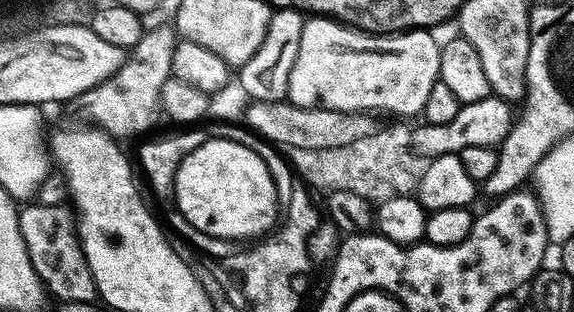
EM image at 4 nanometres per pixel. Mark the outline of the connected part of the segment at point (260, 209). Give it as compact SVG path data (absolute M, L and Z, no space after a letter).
M210 137L209 141L192 150L181 161L173 181L173 196L176 210L196 230L210 234L212 238L222 240L253 238L252 240L257 240L268 235L279 218L277 189L267 172L267 164L263 164L263 160L259 160L259 156L255 156L255 152L251 152L251 148L243 148L243 144L235 144L231 140L222 138Z

